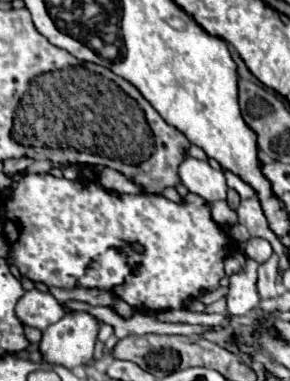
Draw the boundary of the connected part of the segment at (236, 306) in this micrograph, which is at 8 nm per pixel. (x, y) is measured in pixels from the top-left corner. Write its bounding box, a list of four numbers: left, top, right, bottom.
[228,255,260,315]

